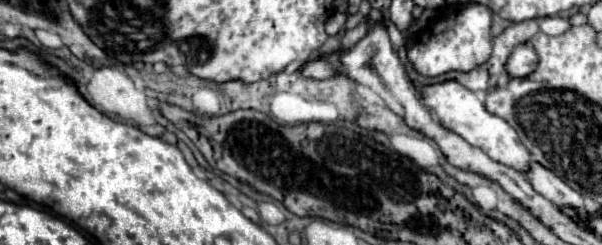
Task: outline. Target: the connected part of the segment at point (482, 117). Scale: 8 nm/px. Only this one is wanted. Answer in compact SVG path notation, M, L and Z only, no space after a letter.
M451 80L451 82L443 82L443 84L435 84L435 86L425 86L419 90L419 94L439 114L439 118L447 130L459 134L471 146L481 148L491 160L505 164L509 168L515 168L523 174L529 172L529 168L533 164L533 154L519 142L517 132L503 118L485 110L483 100L475 92L471 92Z

